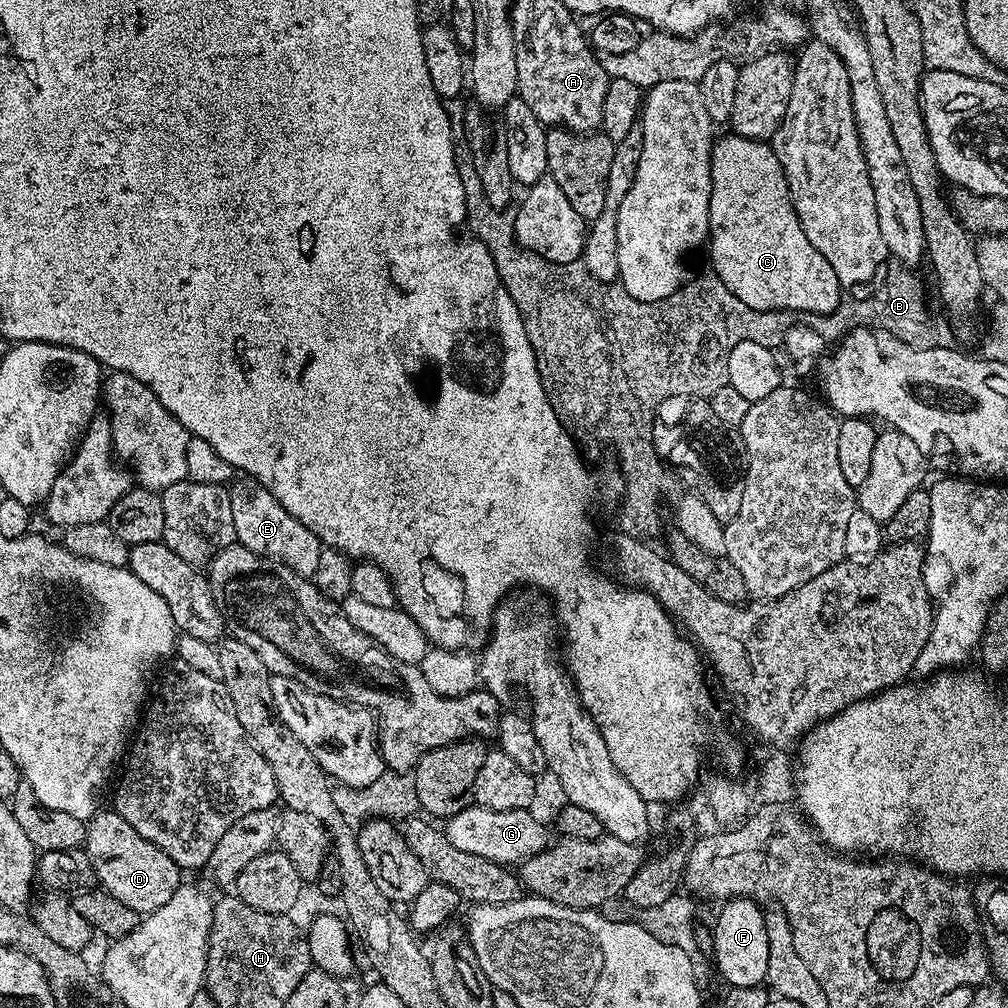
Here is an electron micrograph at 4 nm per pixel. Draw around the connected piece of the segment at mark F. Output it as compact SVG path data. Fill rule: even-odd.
M740 896L737 900L725 900L719 905L716 929L712 932L712 956L725 985L761 986L768 979L770 966L770 942L766 938L765 909L757 901Z

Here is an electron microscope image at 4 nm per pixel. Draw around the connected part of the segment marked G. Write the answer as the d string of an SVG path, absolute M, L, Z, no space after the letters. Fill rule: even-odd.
M465 806L447 821L446 835L458 850L478 854L478 858L493 860L505 866L516 866L549 847L548 828L529 809L490 810L479 806Z

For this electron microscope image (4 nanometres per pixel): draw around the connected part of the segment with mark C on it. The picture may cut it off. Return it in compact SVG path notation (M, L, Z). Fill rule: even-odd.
M727 135L712 145L710 239L706 244L707 251L712 251L711 271L754 310L776 314L779 308L785 308L788 312L827 316L840 305L842 286L830 262L816 262L818 250L810 246L810 238L806 238L806 230L802 230L798 222L790 190L776 192L776 188L786 185L780 184L780 180L786 180L786 174L782 166L776 168L772 156L768 156L771 143ZM748 160L760 160L760 164L748 168ZM748 188L752 188L752 192L748 192Z

